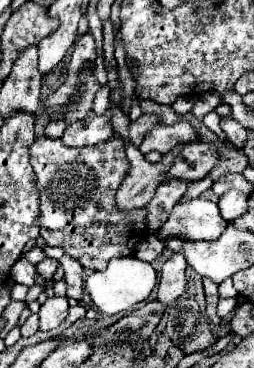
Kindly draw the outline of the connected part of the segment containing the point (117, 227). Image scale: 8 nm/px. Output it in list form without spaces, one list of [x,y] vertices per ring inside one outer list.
[[[42,135],[36,137],[30,145],[30,163],[36,174],[36,185],[40,193],[40,235],[50,247],[62,247],[68,255],[80,261],[82,267],[104,271],[110,259],[128,257],[134,251],[136,239],[142,239],[146,235],[146,209],[134,209],[124,213],[116,211],[114,207],[116,189],[120,187],[130,167],[124,151],[124,141],[120,137],[114,137],[92,147],[66,147],[60,139]]]

